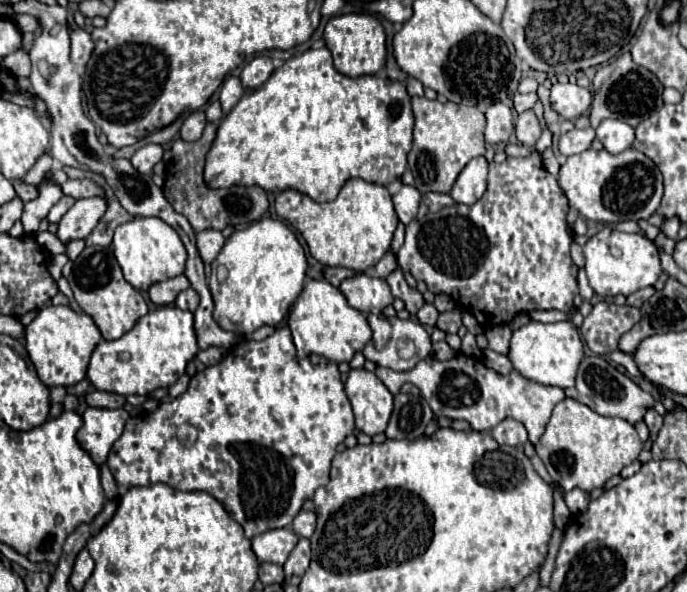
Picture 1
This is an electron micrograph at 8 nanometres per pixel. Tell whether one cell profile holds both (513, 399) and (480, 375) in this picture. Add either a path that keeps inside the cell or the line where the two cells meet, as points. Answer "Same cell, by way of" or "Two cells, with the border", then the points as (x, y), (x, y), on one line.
Same cell, by way of (487, 389)

